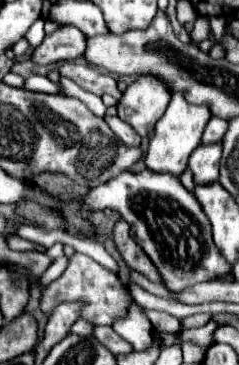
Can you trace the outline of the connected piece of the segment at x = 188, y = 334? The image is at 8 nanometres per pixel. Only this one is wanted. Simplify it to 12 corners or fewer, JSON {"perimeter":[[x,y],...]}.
{"perimeter":[[217,322],[203,328],[179,330],[183,342],[201,342],[201,346],[213,344],[213,330]]}

